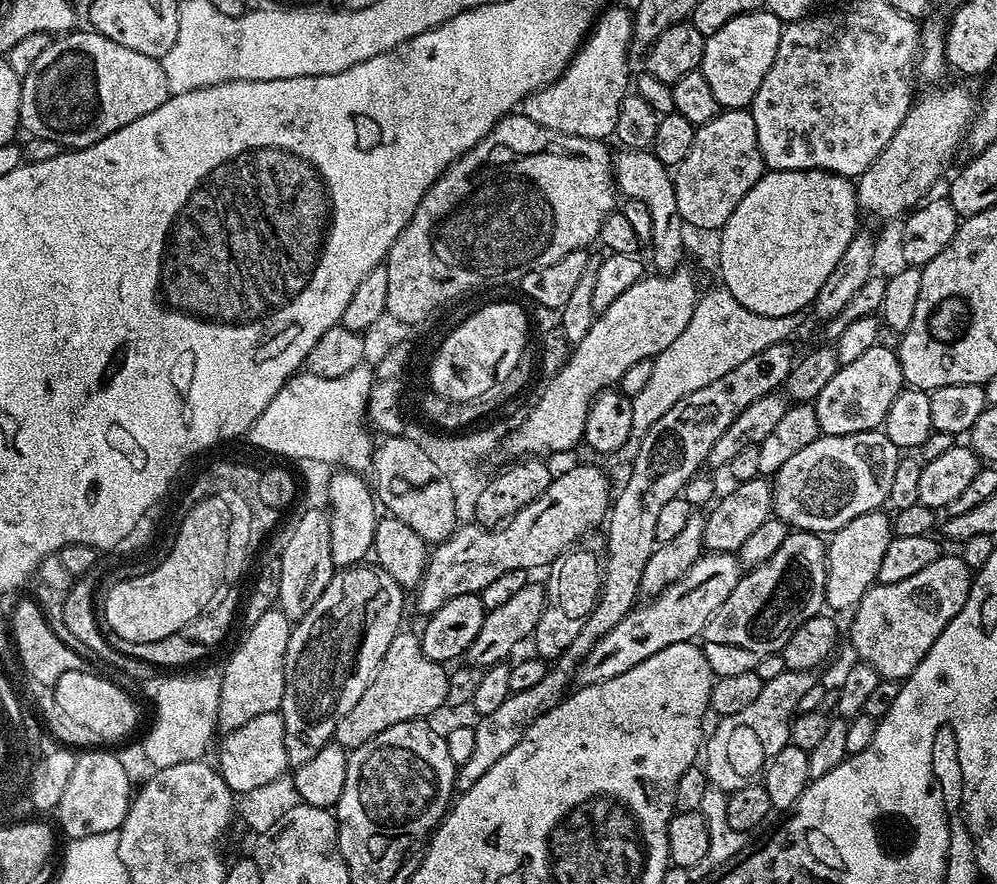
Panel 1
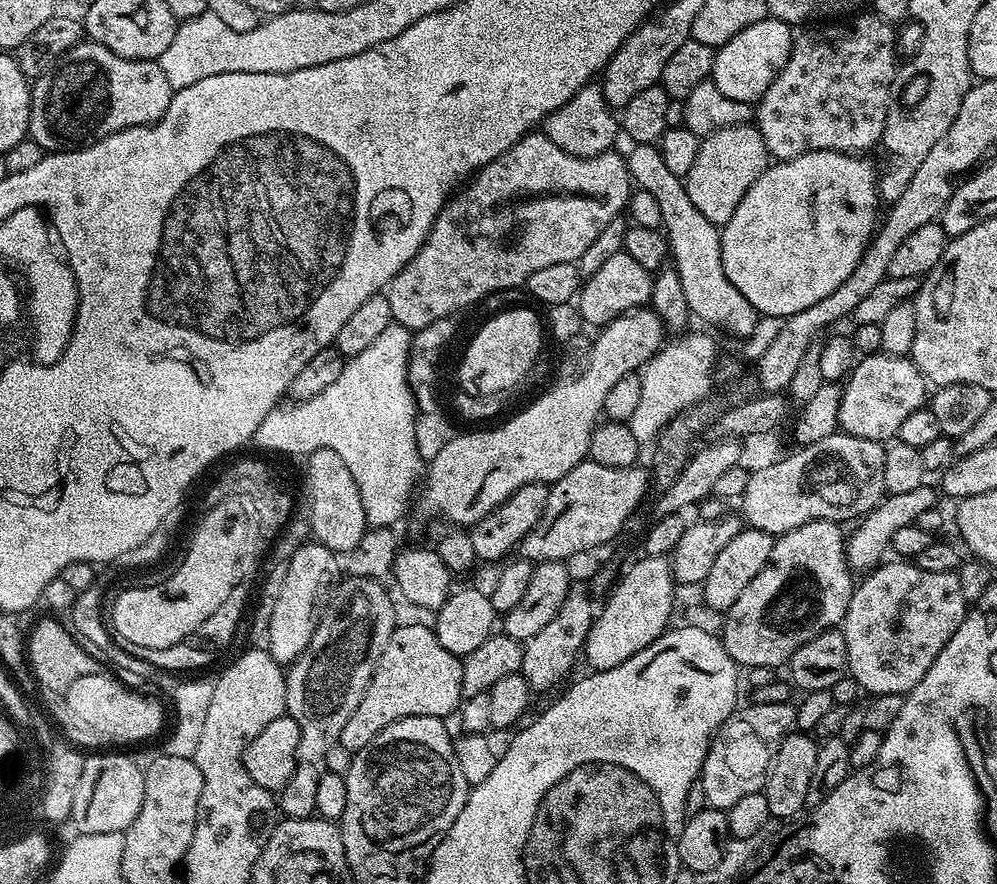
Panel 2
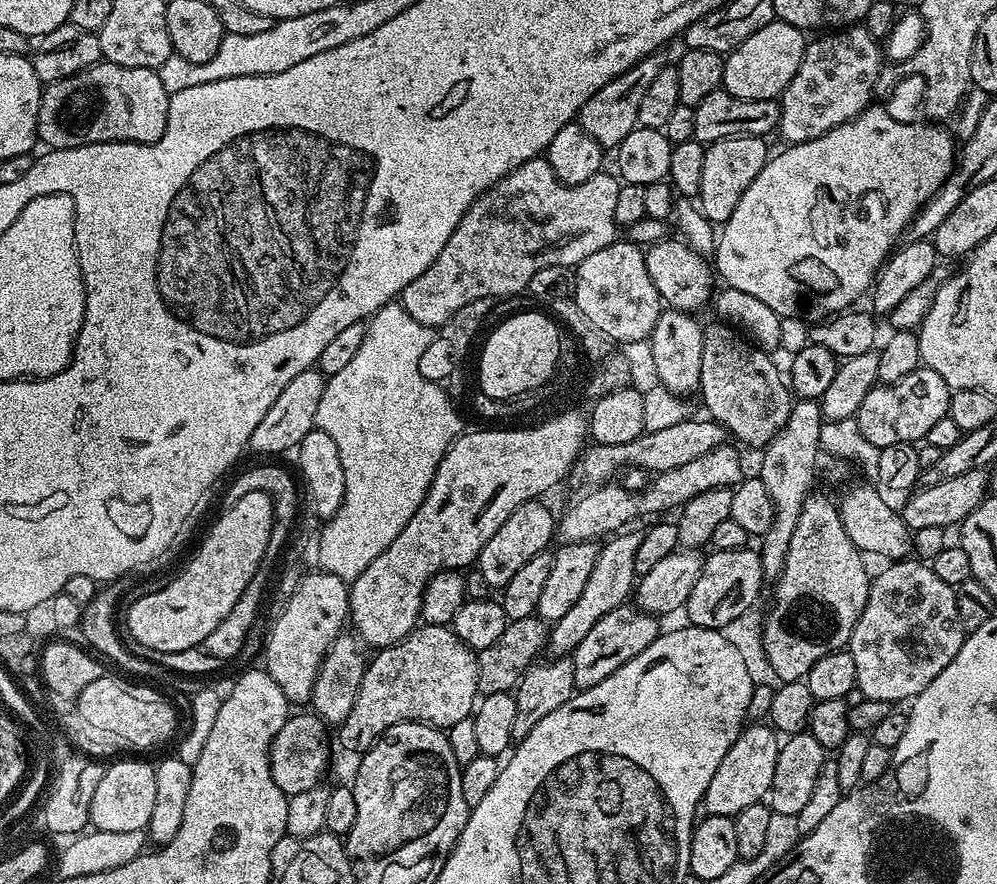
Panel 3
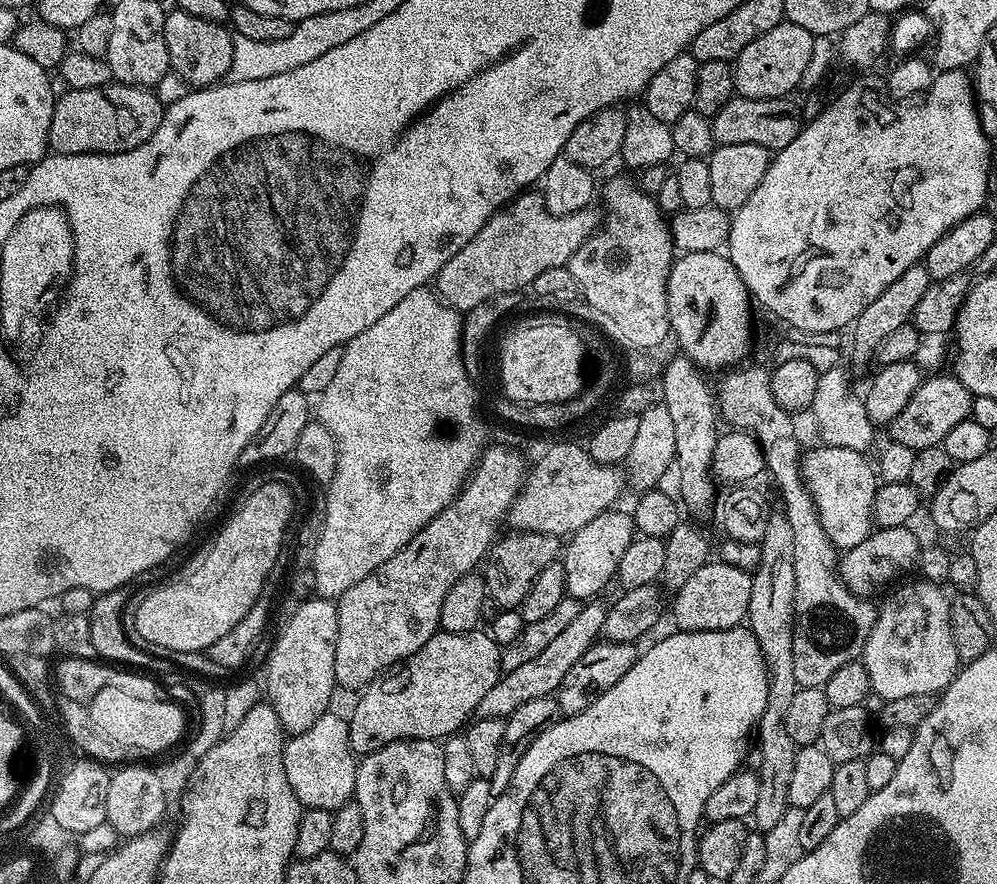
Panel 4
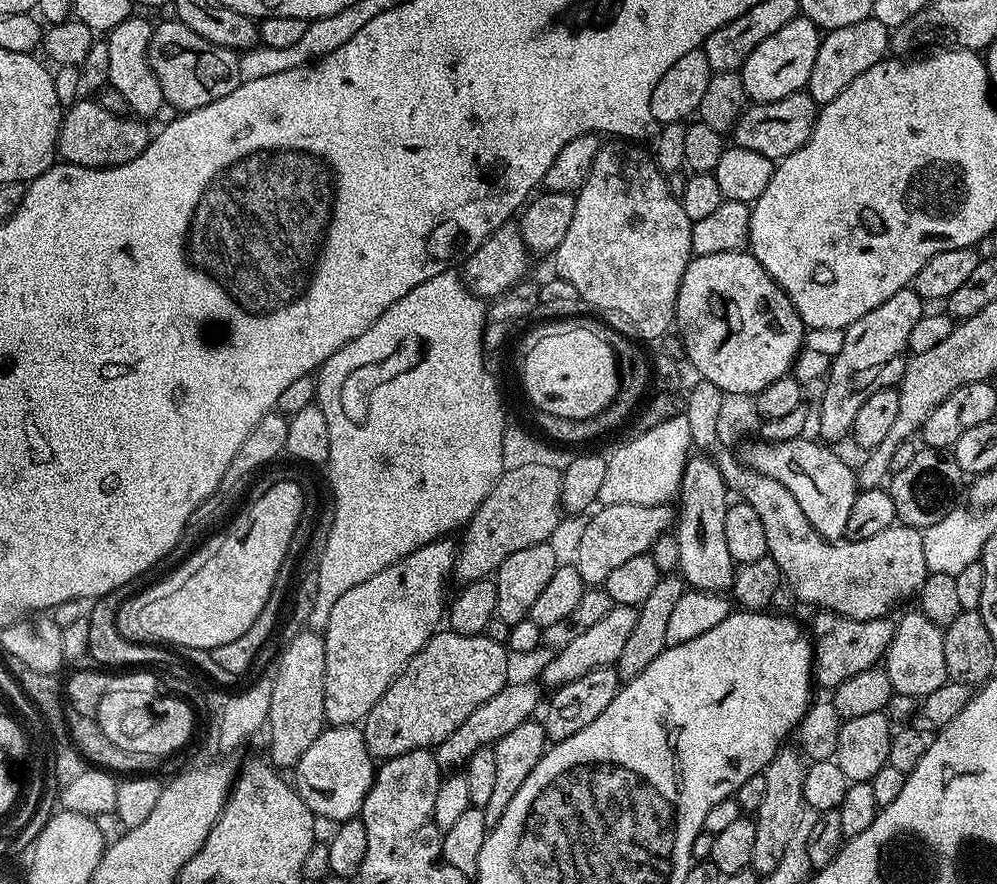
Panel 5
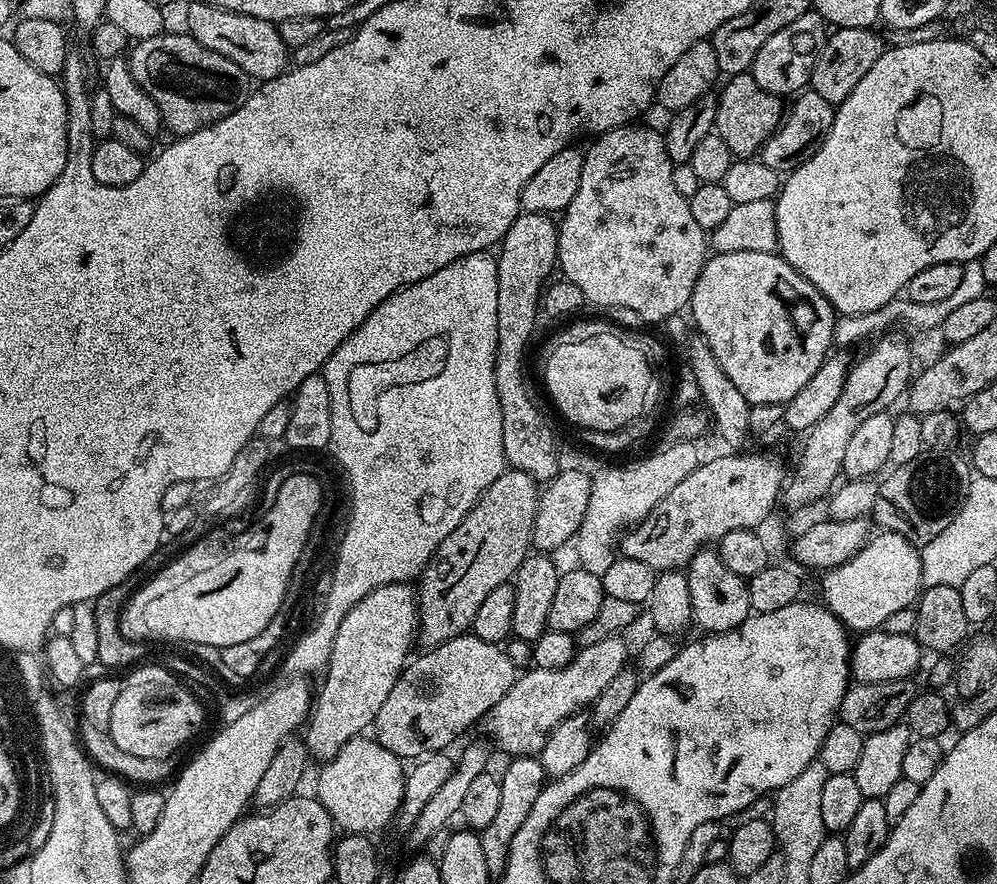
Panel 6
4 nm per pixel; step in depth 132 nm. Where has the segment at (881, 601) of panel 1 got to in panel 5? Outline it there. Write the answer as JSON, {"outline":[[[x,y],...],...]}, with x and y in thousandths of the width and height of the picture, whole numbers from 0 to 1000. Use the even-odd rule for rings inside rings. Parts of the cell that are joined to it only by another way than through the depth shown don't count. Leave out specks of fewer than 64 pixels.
{"outline":[[[923,690],[909,693],[904,701],[898,702],[898,707],[897,722],[885,748],[887,761],[895,773],[896,784],[920,790],[926,790],[929,785],[937,785],[941,776],[952,770],[945,710]]]}

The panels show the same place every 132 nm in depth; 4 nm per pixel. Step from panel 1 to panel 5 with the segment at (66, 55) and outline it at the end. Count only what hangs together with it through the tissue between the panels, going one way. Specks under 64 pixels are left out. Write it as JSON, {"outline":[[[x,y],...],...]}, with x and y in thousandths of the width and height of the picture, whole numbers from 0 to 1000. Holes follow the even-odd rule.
{"outline":[[[95,112],[80,113],[72,123],[63,128],[60,155],[56,170],[61,182],[78,190],[113,190],[134,183],[146,170],[150,148],[143,135],[131,130],[119,131],[104,123]]]}

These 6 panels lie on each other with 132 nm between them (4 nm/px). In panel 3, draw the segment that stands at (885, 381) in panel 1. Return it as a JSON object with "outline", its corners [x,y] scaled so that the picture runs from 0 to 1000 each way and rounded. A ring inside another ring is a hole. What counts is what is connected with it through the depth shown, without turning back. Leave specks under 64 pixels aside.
{"outline":[[[929,415],[918,416],[909,428],[896,434],[880,433],[879,438],[865,450],[858,474],[861,485],[869,499],[879,507],[897,505],[901,500],[919,502],[933,491],[933,486],[945,472],[950,471],[956,440],[952,439],[945,426]]]}

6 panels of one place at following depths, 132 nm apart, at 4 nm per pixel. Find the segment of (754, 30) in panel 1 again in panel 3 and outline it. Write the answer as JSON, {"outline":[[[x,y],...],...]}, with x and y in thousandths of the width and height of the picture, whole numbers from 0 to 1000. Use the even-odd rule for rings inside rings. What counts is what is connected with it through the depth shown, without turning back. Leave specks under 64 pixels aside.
{"outline":[[[773,23],[764,34],[752,38],[744,52],[726,63],[726,103],[736,106],[736,111],[778,113],[792,97],[796,84],[800,84],[807,53],[808,41],[803,33]]]}

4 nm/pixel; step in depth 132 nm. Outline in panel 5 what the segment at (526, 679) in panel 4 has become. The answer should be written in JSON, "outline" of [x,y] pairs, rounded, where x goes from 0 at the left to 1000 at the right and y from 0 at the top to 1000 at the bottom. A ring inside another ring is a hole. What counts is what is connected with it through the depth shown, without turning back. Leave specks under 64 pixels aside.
{"outline":[[[522,769],[519,774],[511,771],[504,781],[499,781],[499,785],[495,785],[495,790],[491,790],[491,794],[483,794],[483,799],[479,799],[479,803],[475,803],[475,808],[471,808],[471,812],[467,812],[467,817],[463,817],[463,821],[459,821],[459,826],[455,826],[451,835],[447,835],[447,839],[437,843],[435,850],[441,870],[464,870],[476,851],[496,843],[497,838],[512,830],[512,826],[517,826],[524,821],[524,817],[535,813],[544,796],[543,775],[539,774],[533,774],[530,769]]]}

